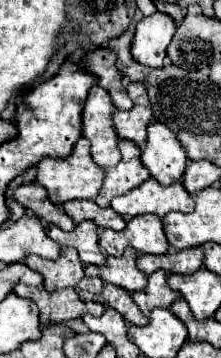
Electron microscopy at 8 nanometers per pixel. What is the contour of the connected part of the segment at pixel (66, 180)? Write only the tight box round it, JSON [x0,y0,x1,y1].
[36,138,104,204]

